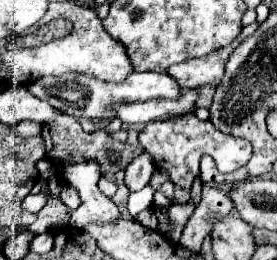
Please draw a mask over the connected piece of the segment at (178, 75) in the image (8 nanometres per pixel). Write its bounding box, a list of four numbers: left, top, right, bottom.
[168,24,260,88]

